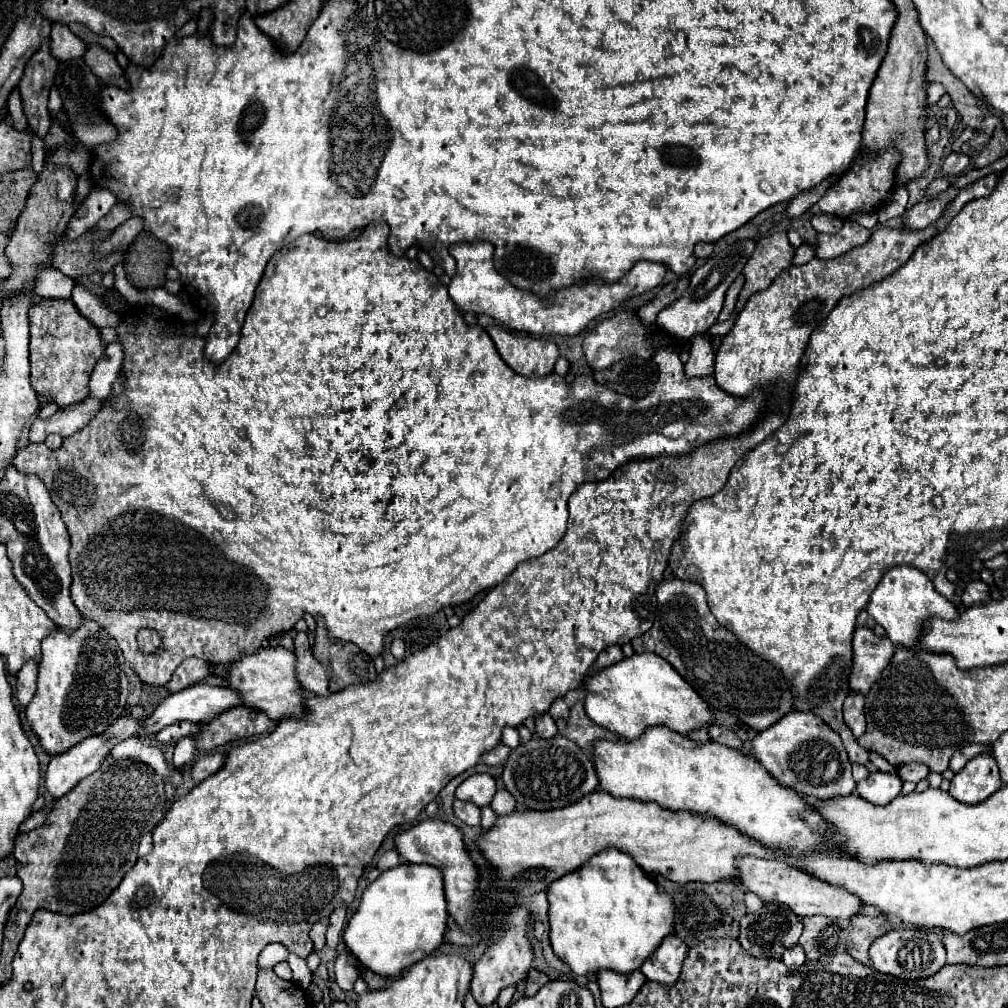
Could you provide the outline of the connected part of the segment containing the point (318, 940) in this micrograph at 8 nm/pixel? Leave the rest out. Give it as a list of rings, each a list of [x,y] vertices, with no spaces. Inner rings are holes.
[[[322,917],[320,921],[316,921],[314,925],[312,925],[312,929],[310,929],[310,939],[312,939],[312,943],[314,943],[314,949],[316,951],[320,951],[322,947],[324,947],[324,935],[326,935],[326,927],[328,927],[328,917]]]

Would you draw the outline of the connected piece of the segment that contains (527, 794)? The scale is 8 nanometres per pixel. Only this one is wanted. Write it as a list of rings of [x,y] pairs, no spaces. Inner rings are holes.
[[[556,735],[552,739],[532,737],[528,743],[512,749],[502,771],[502,779],[506,789],[522,807],[538,811],[558,809],[576,803],[590,791],[594,791],[598,785],[590,757],[576,743],[562,735]]]

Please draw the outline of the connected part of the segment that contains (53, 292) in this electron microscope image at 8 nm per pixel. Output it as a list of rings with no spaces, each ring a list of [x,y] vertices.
[[[46,269],[46,271],[40,271],[38,283],[34,289],[36,289],[36,295],[40,295],[40,297],[70,299],[70,293],[74,289],[74,281],[66,275],[62,275],[60,271]]]

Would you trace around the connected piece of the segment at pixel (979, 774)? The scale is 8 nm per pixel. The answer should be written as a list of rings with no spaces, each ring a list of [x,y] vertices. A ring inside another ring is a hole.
[[[982,753],[970,759],[950,781],[950,795],[962,803],[974,805],[988,799],[1002,787],[998,765],[992,755]]]

